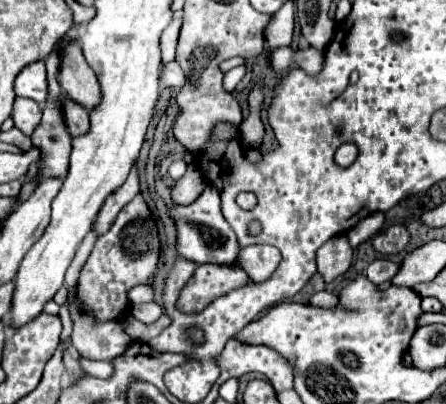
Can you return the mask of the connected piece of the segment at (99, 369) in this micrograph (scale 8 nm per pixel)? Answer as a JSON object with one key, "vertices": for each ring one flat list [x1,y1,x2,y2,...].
{"vertices":[[83,361,83,367,85,367,85,371,89,373,89,375,93,375,93,377,101,377,101,379,107,379,107,377,111,377,113,375,113,363,109,361,109,363,93,363,93,361]]}

